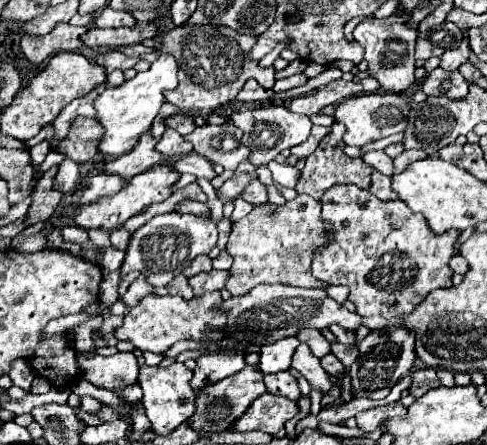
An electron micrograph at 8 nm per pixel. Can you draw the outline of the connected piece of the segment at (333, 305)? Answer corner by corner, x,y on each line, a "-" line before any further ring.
261,284
245,296
225,300
223,308
229,316
229,334
241,342
251,344
271,344
281,338
295,336
303,326
323,330
331,324
337,324
347,330
357,330
361,324
361,316
337,304
325,290
307,290
285,284

